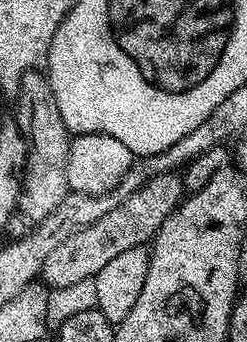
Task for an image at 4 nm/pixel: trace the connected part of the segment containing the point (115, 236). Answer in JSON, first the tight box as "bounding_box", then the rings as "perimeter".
{"bounding_box":[41,171,183,289],"perimeter":[[[169,171],[147,179],[146,184],[136,193],[132,193],[127,199],[122,199],[120,205],[112,209],[112,213],[100,217],[100,221],[96,221],[93,225],[88,225],[88,229],[72,233],[68,241],[64,241],[48,256],[48,261],[44,261],[42,266],[41,274],[45,286],[55,289],[76,285],[76,281],[93,279],[100,273],[100,269],[104,269],[104,265],[108,265],[108,261],[114,260],[120,253],[149,244],[160,229],[160,225],[164,225],[170,214],[178,210],[183,198],[183,176],[178,171]]]}

